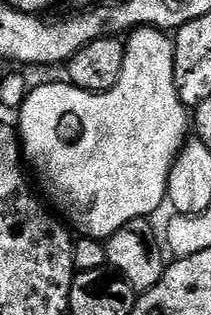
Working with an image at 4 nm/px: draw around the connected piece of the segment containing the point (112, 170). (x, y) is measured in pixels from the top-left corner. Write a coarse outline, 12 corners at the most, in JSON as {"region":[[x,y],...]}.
{"region":[[127,36],[93,93],[29,90],[41,192],[107,241],[165,206],[190,135],[175,42]]}

